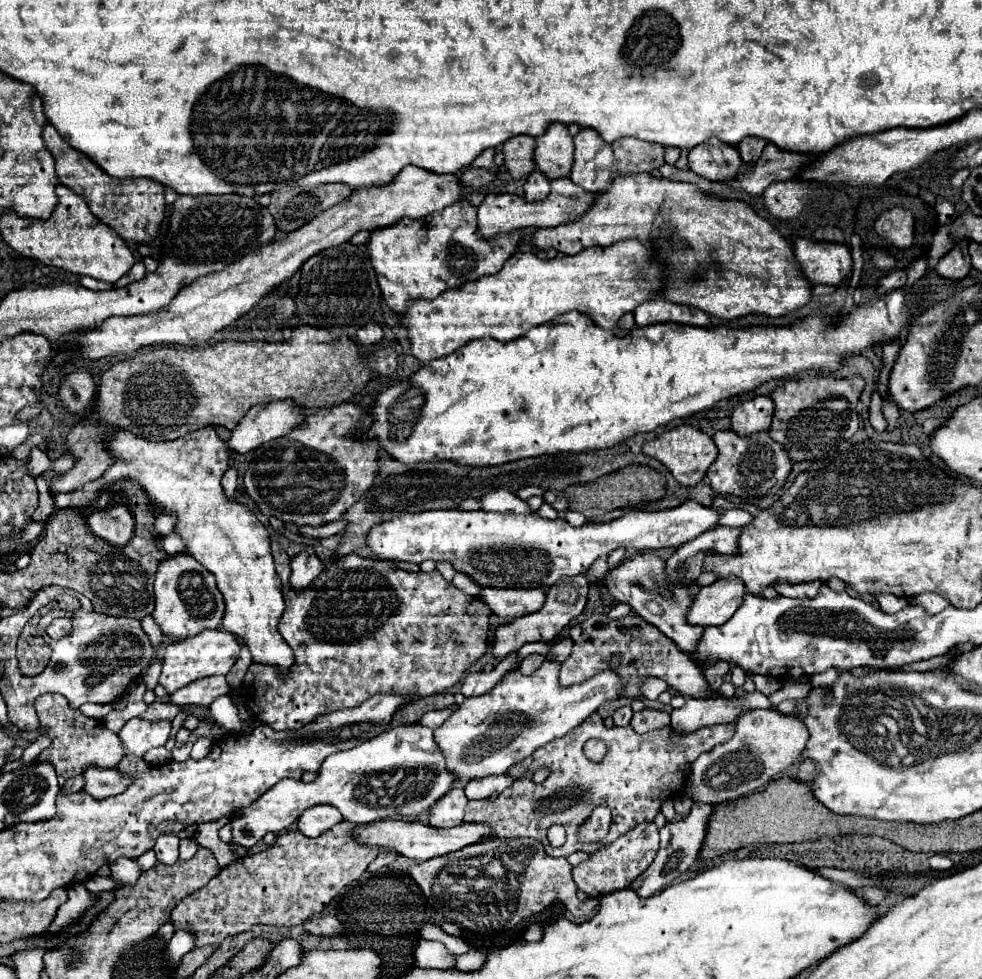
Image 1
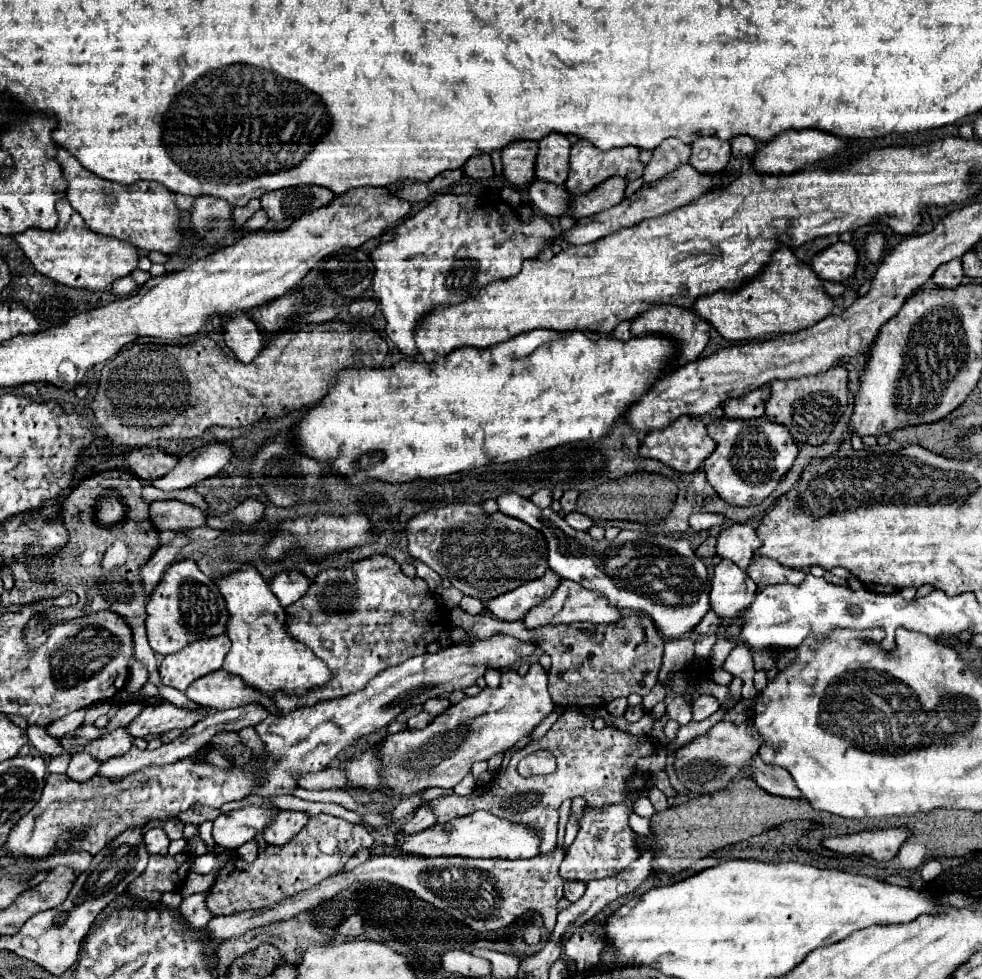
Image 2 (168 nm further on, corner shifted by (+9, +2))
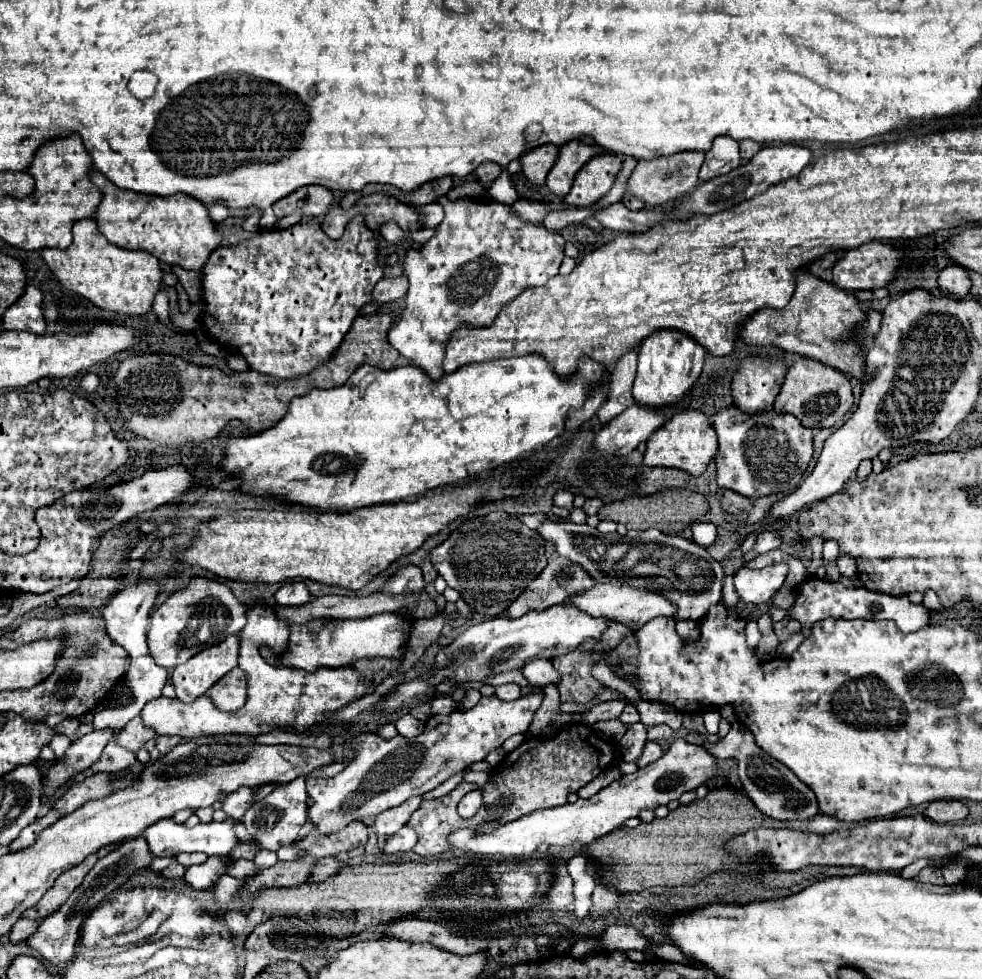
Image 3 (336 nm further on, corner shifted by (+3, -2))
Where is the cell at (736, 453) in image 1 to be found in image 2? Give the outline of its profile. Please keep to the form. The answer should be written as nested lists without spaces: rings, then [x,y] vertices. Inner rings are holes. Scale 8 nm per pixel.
[[[722,418],[718,422],[720,424],[708,426],[708,436],[712,440],[716,440],[716,450],[704,460],[704,472],[706,472],[708,482],[718,492],[718,496],[730,504],[738,504],[738,506],[760,504],[766,496],[770,496],[774,492],[780,478],[792,468],[794,458],[798,454],[796,442],[790,438],[788,430],[780,424],[760,422],[760,420],[746,420],[744,422],[744,420],[726,420],[726,418]]]

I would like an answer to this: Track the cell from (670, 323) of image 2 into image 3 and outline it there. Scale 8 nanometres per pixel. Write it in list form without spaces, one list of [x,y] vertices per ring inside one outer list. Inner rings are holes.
[[[658,330],[648,336],[638,350],[638,374],[634,380],[634,400],[650,408],[668,408],[684,400],[698,382],[706,350],[678,330]]]

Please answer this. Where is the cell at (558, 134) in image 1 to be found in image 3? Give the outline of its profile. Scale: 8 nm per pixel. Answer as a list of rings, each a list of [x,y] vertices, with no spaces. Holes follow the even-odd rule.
[[[574,140],[574,142],[568,142],[566,146],[560,148],[560,156],[554,164],[554,168],[550,170],[548,174],[548,180],[546,180],[546,186],[556,194],[556,196],[566,196],[566,192],[572,188],[572,182],[574,182],[574,176],[576,172],[590,160],[594,158],[596,154],[600,152],[606,152],[602,150],[600,146],[590,146],[590,144],[584,144],[580,140]]]

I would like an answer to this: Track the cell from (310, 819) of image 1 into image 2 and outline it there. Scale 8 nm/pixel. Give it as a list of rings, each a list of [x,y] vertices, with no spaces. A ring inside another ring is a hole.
[[[280,810],[272,824],[264,830],[264,838],[268,844],[286,844],[304,828],[304,824],[308,824],[308,820],[310,816],[306,812]]]

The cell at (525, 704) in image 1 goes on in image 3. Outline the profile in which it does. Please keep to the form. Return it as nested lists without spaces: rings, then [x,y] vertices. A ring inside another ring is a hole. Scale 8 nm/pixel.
[[[534,692],[512,702],[496,696],[480,698],[470,710],[454,710],[448,716],[432,716],[426,728],[416,738],[396,736],[384,740],[376,734],[360,734],[350,742],[358,756],[332,778],[306,778],[306,792],[310,800],[308,822],[320,834],[340,832],[346,824],[376,816],[384,810],[400,806],[412,796],[422,796],[448,780],[452,774],[466,770],[474,762],[486,758],[488,752],[500,748],[506,738],[526,732],[536,710],[540,708],[542,694]]]

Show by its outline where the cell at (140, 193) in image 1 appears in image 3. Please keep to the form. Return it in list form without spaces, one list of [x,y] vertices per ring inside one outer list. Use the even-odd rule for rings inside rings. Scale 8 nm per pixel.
[[[98,170],[92,172],[92,182],[104,194],[96,212],[98,228],[116,246],[128,250],[144,250],[164,264],[200,272],[210,252],[222,242],[222,236],[216,230],[216,222],[208,214],[208,208],[196,198],[186,194],[146,196],[132,190],[122,190],[116,184],[110,184],[110,180]]]

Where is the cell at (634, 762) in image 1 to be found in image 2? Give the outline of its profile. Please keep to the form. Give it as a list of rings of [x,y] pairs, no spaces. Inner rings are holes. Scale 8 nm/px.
[[[568,706],[542,740],[512,754],[506,772],[502,772],[496,780],[476,786],[474,792],[468,796],[452,794],[436,798],[430,802],[430,806],[438,822],[448,822],[456,816],[468,816],[476,810],[486,810],[494,816],[518,824],[532,824],[532,828],[540,828],[540,854],[548,854],[554,850],[554,828],[558,826],[558,808],[564,800],[584,798],[588,808],[620,804],[628,798],[628,782],[646,776],[646,772],[638,770],[636,762],[640,758],[652,756],[654,752],[656,746],[650,742],[648,736],[634,736],[614,726],[606,726],[598,732],[592,728],[590,716],[586,716],[576,706]],[[536,750],[550,750],[556,756],[556,772],[546,776],[522,778],[516,772],[516,764]]]

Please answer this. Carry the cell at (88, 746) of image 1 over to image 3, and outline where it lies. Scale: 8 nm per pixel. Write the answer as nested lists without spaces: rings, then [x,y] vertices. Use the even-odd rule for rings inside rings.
[[[136,716],[134,720],[130,720],[126,724],[126,728],[122,732],[118,732],[118,744],[132,750],[132,752],[138,752],[146,740],[152,740],[156,738],[156,732],[150,732],[150,728],[146,728],[140,720],[140,716]]]

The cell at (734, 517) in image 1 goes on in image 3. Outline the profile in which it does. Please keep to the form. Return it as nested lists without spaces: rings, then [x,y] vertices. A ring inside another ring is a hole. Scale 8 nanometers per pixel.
[[[696,522],[692,526],[692,542],[698,546],[708,548],[710,544],[714,544],[716,536],[718,536],[718,528],[710,522]]]

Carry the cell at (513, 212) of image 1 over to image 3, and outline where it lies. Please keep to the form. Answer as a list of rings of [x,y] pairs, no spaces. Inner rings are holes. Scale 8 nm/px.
[[[676,152],[666,158],[654,158],[654,160],[638,160],[638,166],[634,168],[630,180],[628,180],[628,192],[642,198],[648,206],[656,208],[664,202],[676,200],[680,196],[686,196],[686,192],[692,192],[698,184],[698,170],[702,166],[704,152]]]

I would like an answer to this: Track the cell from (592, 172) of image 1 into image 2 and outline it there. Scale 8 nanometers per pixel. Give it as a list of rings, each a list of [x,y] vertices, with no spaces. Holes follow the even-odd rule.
[[[578,140],[572,150],[570,150],[570,176],[566,180],[566,188],[570,192],[576,192],[576,194],[584,194],[588,190],[592,190],[594,186],[598,186],[600,182],[612,178],[612,176],[620,176],[628,182],[636,180],[642,176],[644,172],[644,164],[640,162],[638,158],[640,150],[636,146],[624,146],[624,148],[612,148],[612,150],[606,150],[602,152],[600,148],[592,146],[588,140]]]

